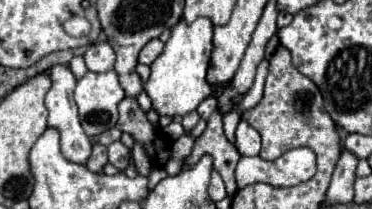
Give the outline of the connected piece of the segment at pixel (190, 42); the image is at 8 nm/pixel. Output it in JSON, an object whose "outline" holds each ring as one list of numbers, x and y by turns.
{"outline":[[198,18,192,24,180,20,172,28,172,36,166,42,164,52,152,62,152,74,144,82,144,92,152,100,152,108,160,116,186,116,196,110,202,100,214,94,214,88,206,82,206,70,212,52,212,22,208,18]]}

